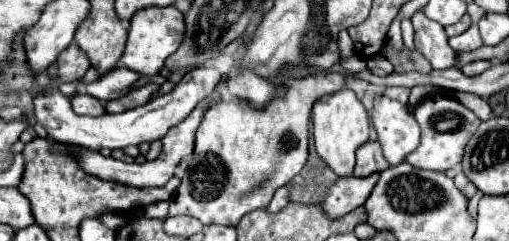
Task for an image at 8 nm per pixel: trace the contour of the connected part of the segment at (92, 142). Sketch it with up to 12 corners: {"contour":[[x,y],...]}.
{"contour":[[189,71],[171,93],[103,117],[73,113],[51,79],[33,99],[51,139],[99,151],[161,139],[221,73]]}

